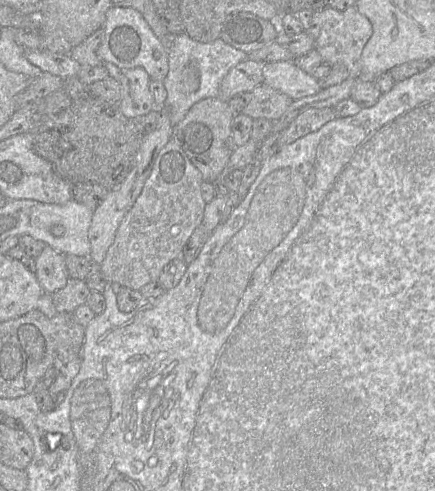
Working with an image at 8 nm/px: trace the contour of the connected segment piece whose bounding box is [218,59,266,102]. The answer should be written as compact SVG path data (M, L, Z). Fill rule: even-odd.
M246 59L233 67L223 78L218 98L229 102L239 93L251 92L263 83L263 67L266 63Z

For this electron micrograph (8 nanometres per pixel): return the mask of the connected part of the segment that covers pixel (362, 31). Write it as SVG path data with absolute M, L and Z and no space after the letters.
M326 6L321 13L322 27L319 37L315 40L314 49L320 54L323 64L344 65L350 73L349 78L357 78L361 72L363 48L373 33L370 21L358 12L356 6L351 6L344 11Z

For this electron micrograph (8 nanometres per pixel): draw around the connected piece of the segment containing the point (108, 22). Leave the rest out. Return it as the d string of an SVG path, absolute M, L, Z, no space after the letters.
M132 7L108 9L103 31L103 39L97 49L97 55L102 62L111 62L121 70L142 67L151 80L163 82L168 74L166 44L154 34L139 11Z

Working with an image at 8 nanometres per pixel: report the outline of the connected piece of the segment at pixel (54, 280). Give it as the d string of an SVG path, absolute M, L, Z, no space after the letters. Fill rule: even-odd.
M46 245L35 258L35 274L44 292L53 294L63 288L69 278L65 255Z

